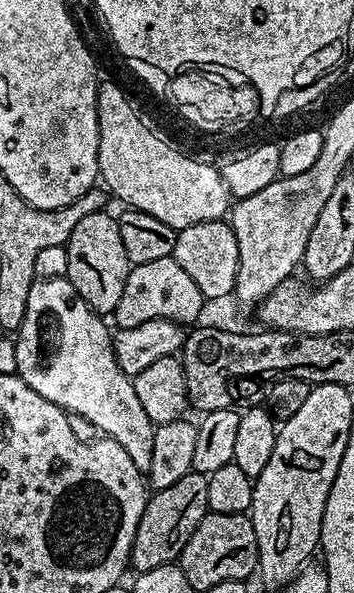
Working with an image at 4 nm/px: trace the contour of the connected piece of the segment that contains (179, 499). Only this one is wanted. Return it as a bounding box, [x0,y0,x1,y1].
[130,472,209,574]

